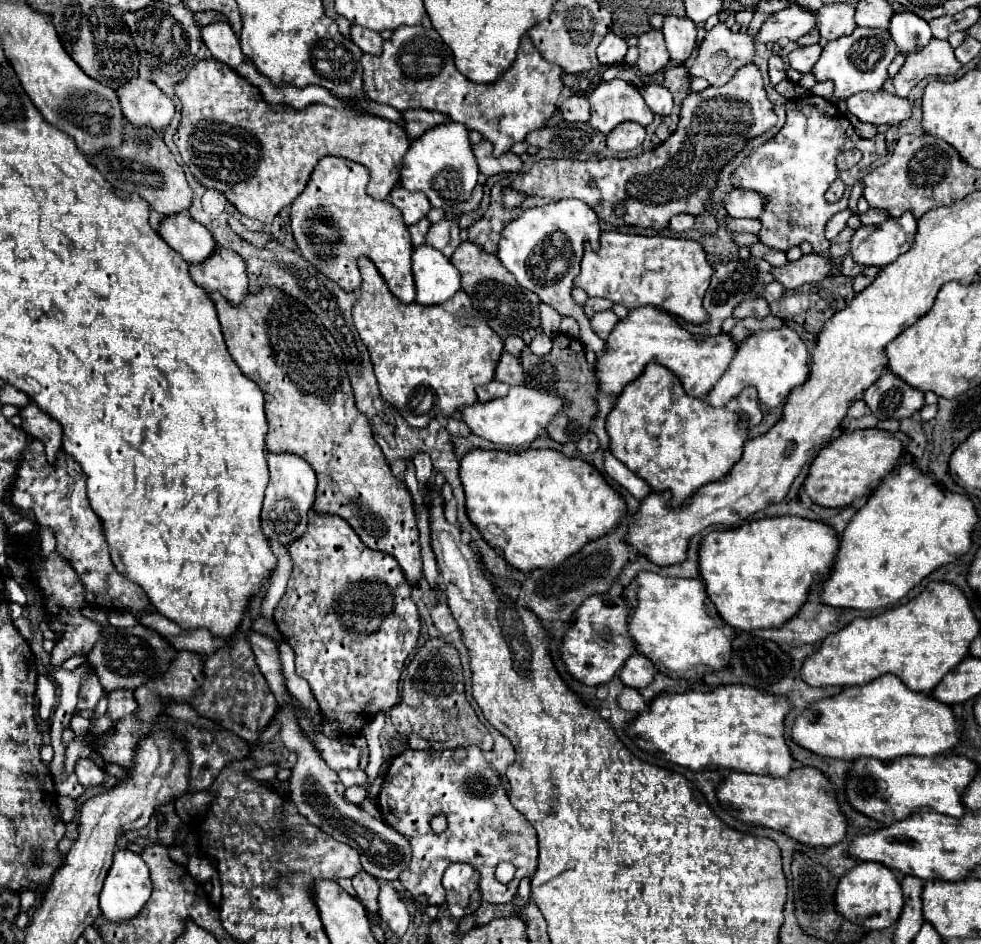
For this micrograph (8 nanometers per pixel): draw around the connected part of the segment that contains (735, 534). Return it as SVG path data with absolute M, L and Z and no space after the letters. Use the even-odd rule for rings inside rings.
M794 515L768 517L752 523L744 523L736 529L728 531L712 531L700 545L700 575L706 583L708 597L718 607L720 617L740 629L770 629L780 627L788 615L796 615L800 611L800 603L808 599L808 591L812 585L826 581L834 571L836 563L836 547L840 547L838 533L834 527L822 521L810 521Z

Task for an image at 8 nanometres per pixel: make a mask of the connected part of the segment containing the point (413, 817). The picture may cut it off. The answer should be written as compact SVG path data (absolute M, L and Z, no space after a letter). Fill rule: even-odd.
M468 747L464 763L454 761L452 749L436 753L406 749L390 761L378 795L378 807L382 819L394 825L412 843L412 863L400 875L402 885L414 899L426 895L428 905L444 903L442 875L450 863L468 863L478 871L480 895L482 901L488 903L508 903L516 895L520 879L536 871L536 831L524 815L512 807L502 779L478 747ZM438 813L446 815L448 829L436 835L430 829L430 821ZM500 861L508 861L516 867L516 875L508 885L502 885L494 877L494 869Z

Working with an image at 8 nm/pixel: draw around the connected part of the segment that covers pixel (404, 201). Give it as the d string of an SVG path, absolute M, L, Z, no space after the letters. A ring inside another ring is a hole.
M324 157L318 161L314 173L302 195L298 195L290 209L290 223L294 241L304 259L308 259L320 273L338 283L344 291L360 289L360 271L356 259L366 255L380 269L390 291L402 301L416 301L416 283L412 275L412 241L406 225L414 225L428 215L432 205L424 193L410 193L404 187L396 187L388 201L376 201L366 193L368 169L360 163Z

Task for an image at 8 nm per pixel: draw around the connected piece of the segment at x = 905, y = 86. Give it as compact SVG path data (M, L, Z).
M932 39L928 47L906 57L906 63L896 73L892 83L896 87L896 95L904 98L918 81L926 79L928 75L946 77L946 75L954 75L960 67L962 63L956 59L952 45L948 41Z

